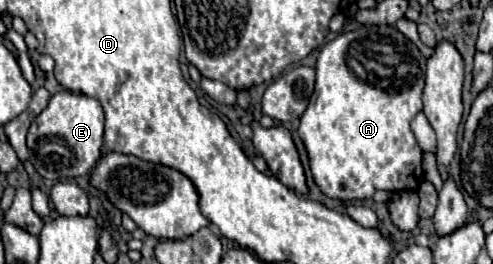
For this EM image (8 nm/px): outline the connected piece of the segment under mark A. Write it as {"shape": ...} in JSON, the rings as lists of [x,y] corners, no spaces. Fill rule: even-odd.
{"shape":[[[363,26],[327,42],[319,52],[315,70],[315,92],[301,116],[299,136],[307,148],[311,172],[321,192],[339,200],[363,200],[373,198],[375,190],[415,190],[423,176],[423,150],[409,124],[423,110],[421,90],[425,84],[425,56],[417,46],[393,26]]]}

